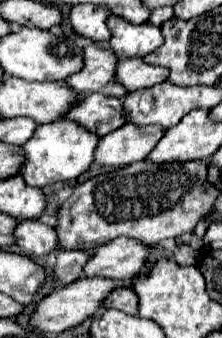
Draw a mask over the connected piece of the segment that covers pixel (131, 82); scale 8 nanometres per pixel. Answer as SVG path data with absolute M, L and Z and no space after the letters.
M123 58L117 62L115 80L125 86L127 92L135 92L139 88L149 88L159 82L165 82L167 68L149 66L141 58Z

